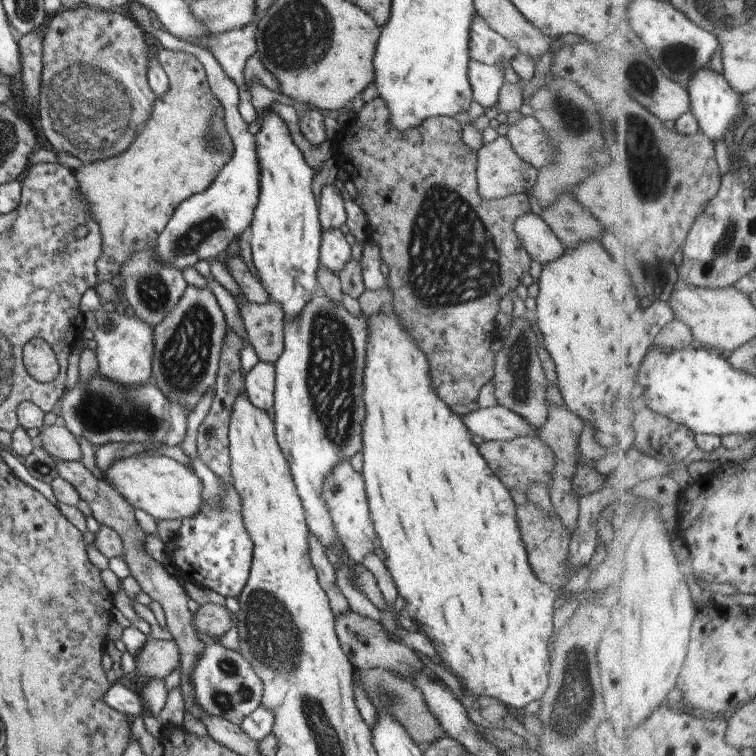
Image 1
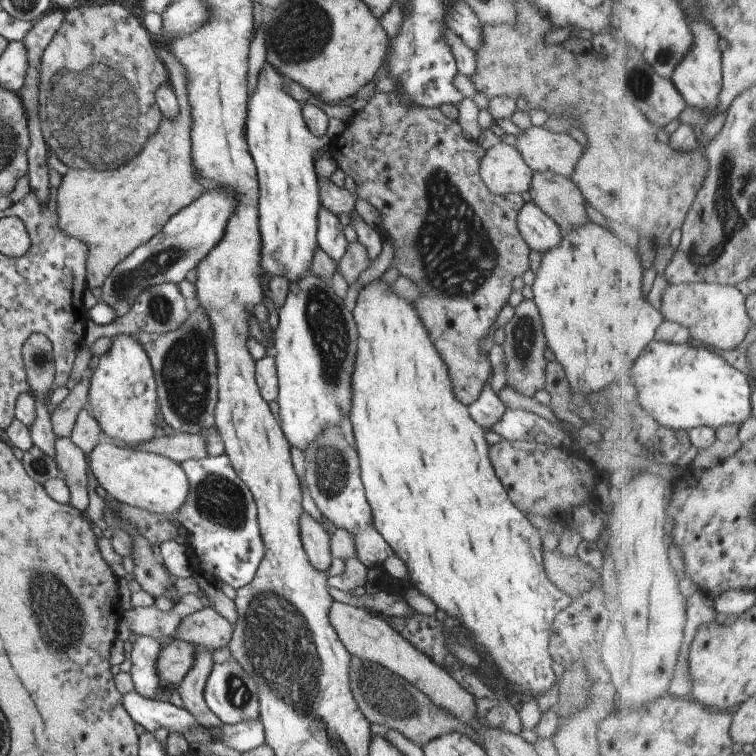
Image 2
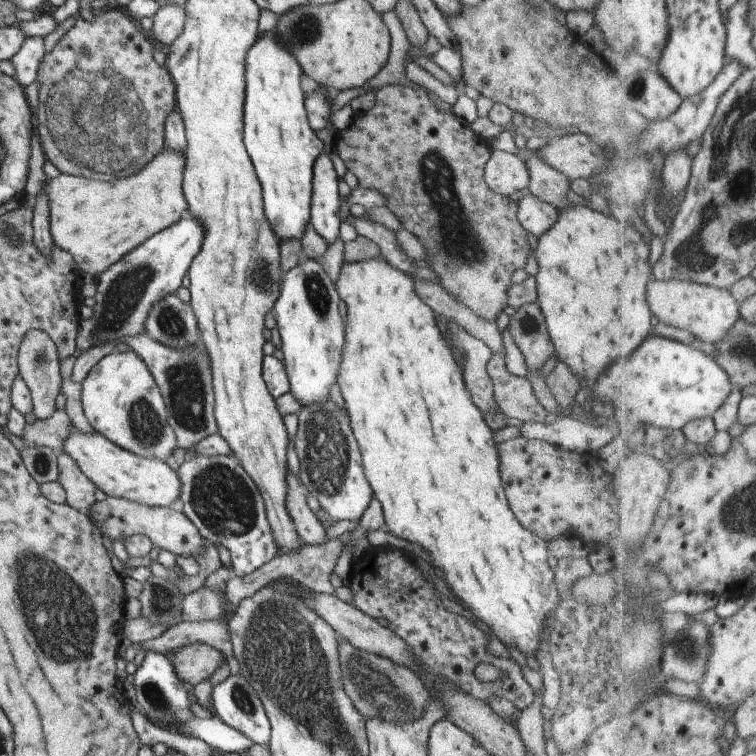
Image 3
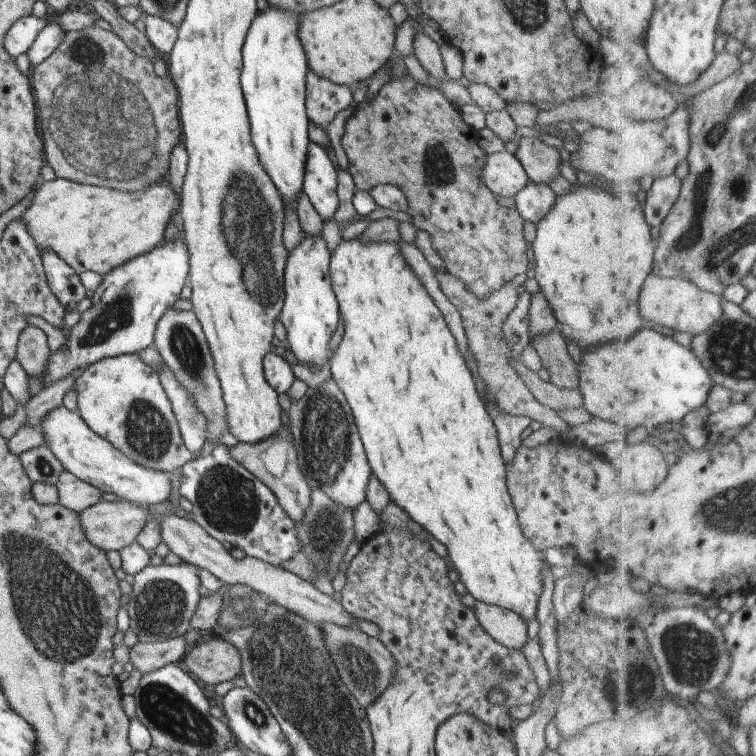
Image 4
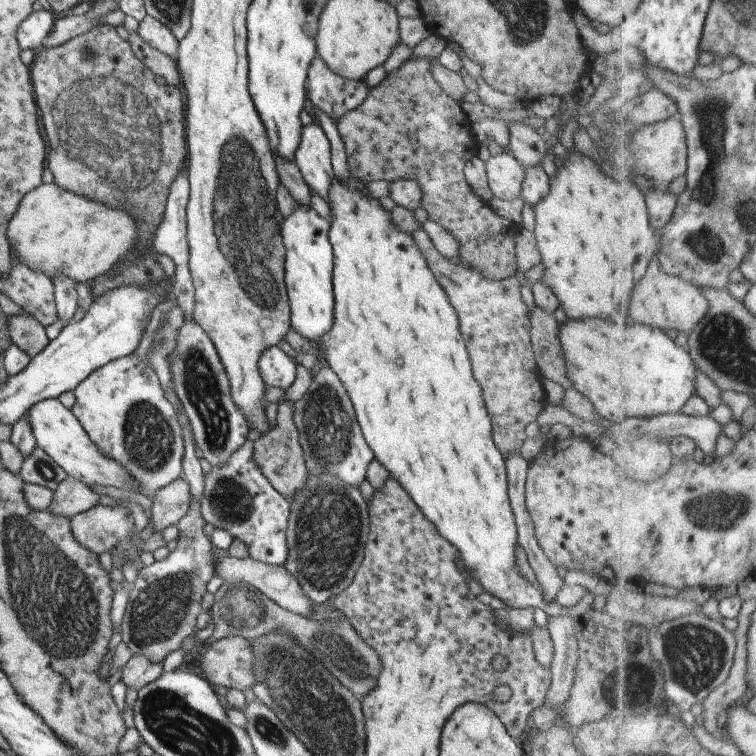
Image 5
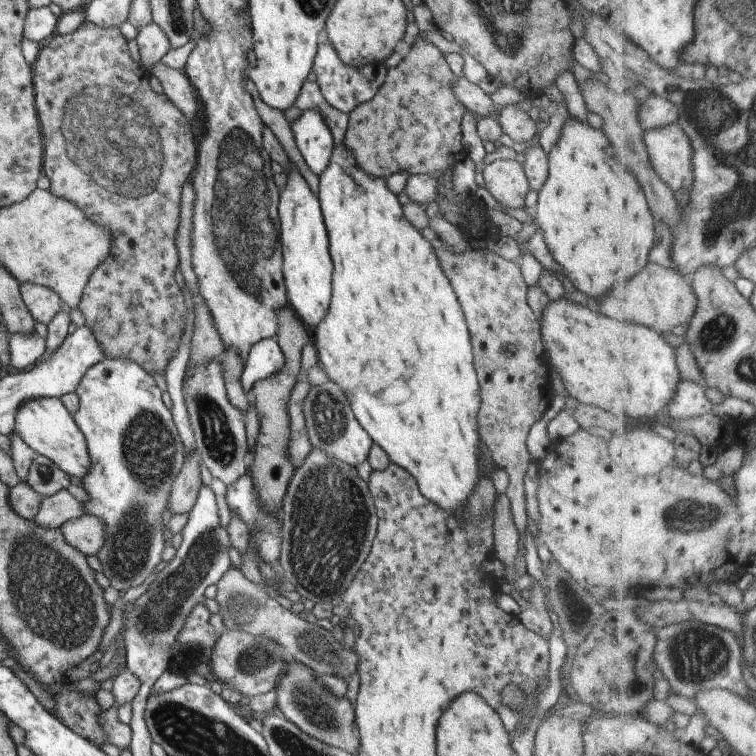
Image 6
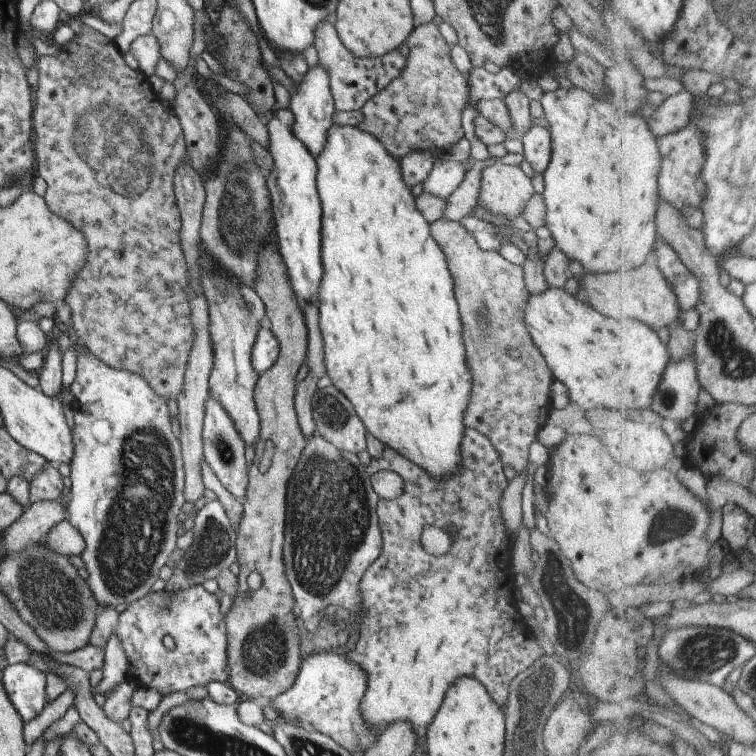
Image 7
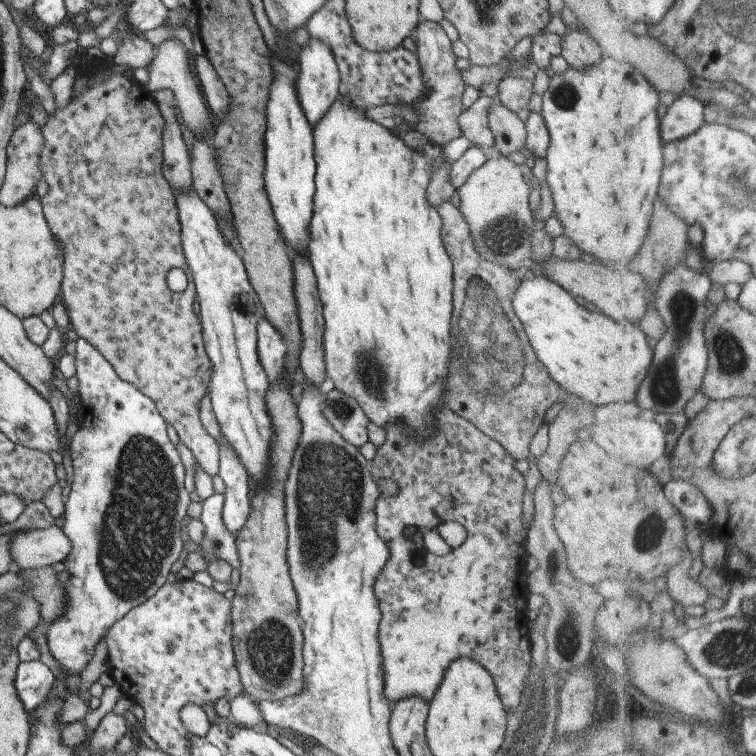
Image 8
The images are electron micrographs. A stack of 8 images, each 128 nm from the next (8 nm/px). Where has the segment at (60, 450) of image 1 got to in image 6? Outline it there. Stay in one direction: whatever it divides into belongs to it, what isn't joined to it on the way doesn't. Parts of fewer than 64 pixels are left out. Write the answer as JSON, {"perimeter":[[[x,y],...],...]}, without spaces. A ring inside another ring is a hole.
{"perimeter":[[[62,489],[52,496],[42,498],[41,505],[31,521],[47,529],[57,529],[67,520],[82,515],[84,515],[82,504],[66,489]]]}

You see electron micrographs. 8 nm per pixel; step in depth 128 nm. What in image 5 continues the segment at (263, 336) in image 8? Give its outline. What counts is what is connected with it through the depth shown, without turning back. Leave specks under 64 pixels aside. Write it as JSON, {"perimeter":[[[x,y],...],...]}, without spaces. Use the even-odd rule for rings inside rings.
{"perimeter":[[[276,345],[265,348],[257,358],[257,370],[263,384],[285,390],[295,380],[295,363]]]}

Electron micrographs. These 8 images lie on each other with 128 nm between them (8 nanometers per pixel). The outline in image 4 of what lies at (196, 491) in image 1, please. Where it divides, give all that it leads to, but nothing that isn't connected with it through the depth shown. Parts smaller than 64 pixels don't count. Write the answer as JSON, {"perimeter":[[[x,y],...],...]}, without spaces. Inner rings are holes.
{"perimeter":[[[62,402],[57,408],[45,412],[38,427],[41,428],[41,434],[43,434],[43,445],[51,450],[57,462],[62,464],[63,470],[98,488],[101,493],[110,492],[117,498],[144,506],[167,500],[171,492],[168,475],[147,470],[129,460],[125,454],[113,448],[107,440],[93,434],[85,426],[85,422],[81,420],[78,413],[70,411]]]}

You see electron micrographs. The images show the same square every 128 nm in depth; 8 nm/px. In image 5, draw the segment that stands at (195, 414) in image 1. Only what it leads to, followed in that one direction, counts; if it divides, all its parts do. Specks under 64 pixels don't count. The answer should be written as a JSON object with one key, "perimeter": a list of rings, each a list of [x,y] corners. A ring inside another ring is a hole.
{"perimeter":[[[247,439],[221,466],[212,466],[207,474],[203,474],[205,490],[199,500],[201,518],[210,529],[222,528],[232,538],[241,540],[247,546],[251,560],[283,567],[287,560],[288,542],[285,542],[285,532],[288,526],[289,501],[259,472],[251,458],[251,452],[253,442]]]}

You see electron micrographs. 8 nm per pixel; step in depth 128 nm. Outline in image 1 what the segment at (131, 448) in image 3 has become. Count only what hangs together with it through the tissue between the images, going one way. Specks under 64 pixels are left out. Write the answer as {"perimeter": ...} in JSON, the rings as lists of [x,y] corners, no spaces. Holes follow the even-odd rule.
{"perimeter":[[[101,303],[99,310],[88,311],[83,316],[83,327],[93,334],[92,338],[96,342],[96,374],[123,386],[147,384],[153,358],[153,328],[139,320],[135,314],[127,316],[114,303]]]}

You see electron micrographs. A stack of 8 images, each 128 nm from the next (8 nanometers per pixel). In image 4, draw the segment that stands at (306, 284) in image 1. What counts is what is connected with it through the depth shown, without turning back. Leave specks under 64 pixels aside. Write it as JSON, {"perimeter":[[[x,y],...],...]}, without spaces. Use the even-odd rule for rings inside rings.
{"perimeter":[[[267,6],[251,20],[241,49],[240,87],[249,120],[251,144],[259,164],[275,186],[282,204],[292,206],[302,192],[303,168],[307,156],[307,114],[305,75],[308,64],[297,38],[299,14]]]}

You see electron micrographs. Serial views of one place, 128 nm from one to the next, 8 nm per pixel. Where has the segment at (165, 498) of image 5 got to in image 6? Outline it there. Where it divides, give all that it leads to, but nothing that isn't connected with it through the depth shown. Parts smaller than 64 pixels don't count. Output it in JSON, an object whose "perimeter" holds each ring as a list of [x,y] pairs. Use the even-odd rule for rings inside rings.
{"perimeter":[[[193,452],[184,458],[181,471],[168,493],[167,514],[188,514],[194,506],[197,492],[202,484],[198,470],[199,456]]]}

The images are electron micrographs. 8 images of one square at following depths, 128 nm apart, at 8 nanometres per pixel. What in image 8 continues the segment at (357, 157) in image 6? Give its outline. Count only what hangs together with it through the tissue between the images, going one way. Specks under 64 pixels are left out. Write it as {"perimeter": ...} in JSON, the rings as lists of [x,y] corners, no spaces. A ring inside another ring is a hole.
{"perimeter":[[[419,21],[415,30],[414,45],[416,46],[416,59],[421,68],[421,80],[426,83],[429,92],[423,98],[419,97],[408,104],[417,114],[417,123],[403,124],[403,126],[399,126],[399,129],[416,130],[419,134],[423,134],[429,143],[437,144],[441,148],[451,142],[453,138],[460,136],[457,118],[465,109],[461,101],[464,89],[463,80],[455,68],[456,56],[452,51],[452,43],[439,23]]]}

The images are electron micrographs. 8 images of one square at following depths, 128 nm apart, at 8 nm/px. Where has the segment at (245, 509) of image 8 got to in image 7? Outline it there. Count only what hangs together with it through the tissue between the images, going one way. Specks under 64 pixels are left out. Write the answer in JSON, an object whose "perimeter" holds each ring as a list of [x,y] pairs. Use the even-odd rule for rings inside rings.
{"perimeter":[[[211,396],[205,400],[205,414],[203,415],[202,431],[201,431],[201,450],[203,460],[209,464],[209,468],[213,470],[213,474],[217,476],[217,480],[221,486],[238,501],[242,501],[246,496],[245,489],[247,484],[248,467],[245,464],[245,444],[239,438],[239,434],[233,428],[231,418],[225,414],[225,410],[221,410],[217,402],[213,402]]]}

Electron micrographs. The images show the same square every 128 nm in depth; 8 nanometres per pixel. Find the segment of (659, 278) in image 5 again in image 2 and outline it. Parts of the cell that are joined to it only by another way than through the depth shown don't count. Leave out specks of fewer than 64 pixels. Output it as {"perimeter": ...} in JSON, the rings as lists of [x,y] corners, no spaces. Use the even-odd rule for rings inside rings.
{"perimeter":[[[716,282],[667,284],[663,290],[663,312],[665,318],[686,326],[691,333],[691,341],[696,345],[714,350],[733,350],[749,334],[753,319],[747,308],[748,296],[735,285]]]}

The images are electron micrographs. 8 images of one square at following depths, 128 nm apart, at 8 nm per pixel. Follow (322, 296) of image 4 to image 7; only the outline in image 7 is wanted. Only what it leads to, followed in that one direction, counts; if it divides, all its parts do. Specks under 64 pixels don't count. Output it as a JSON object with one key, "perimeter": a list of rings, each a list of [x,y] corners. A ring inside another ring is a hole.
{"perimeter":[[[290,108],[274,109],[265,121],[267,127],[267,150],[272,157],[269,176],[265,176],[265,186],[271,200],[271,218],[274,224],[274,238],[279,256],[285,264],[287,276],[297,302],[318,304],[319,282],[323,274],[319,258],[320,200],[316,190],[316,162],[307,152],[305,144],[297,140],[291,132],[293,114]]]}

